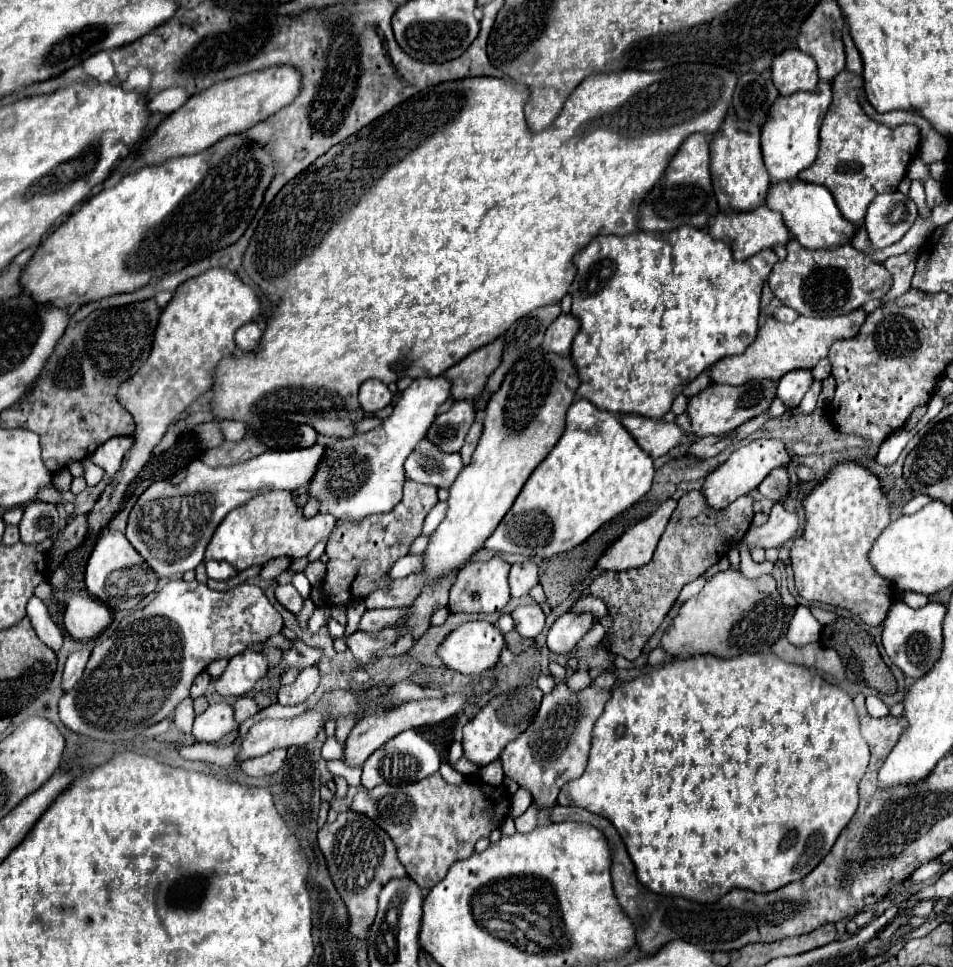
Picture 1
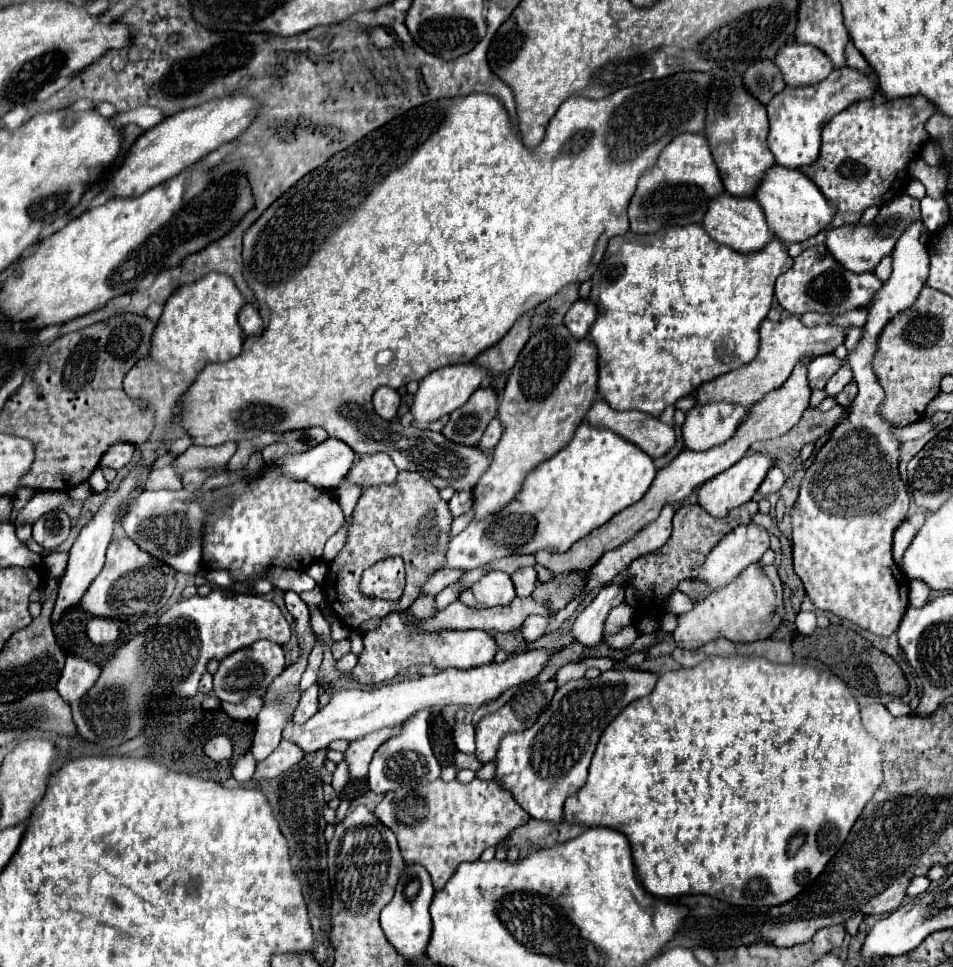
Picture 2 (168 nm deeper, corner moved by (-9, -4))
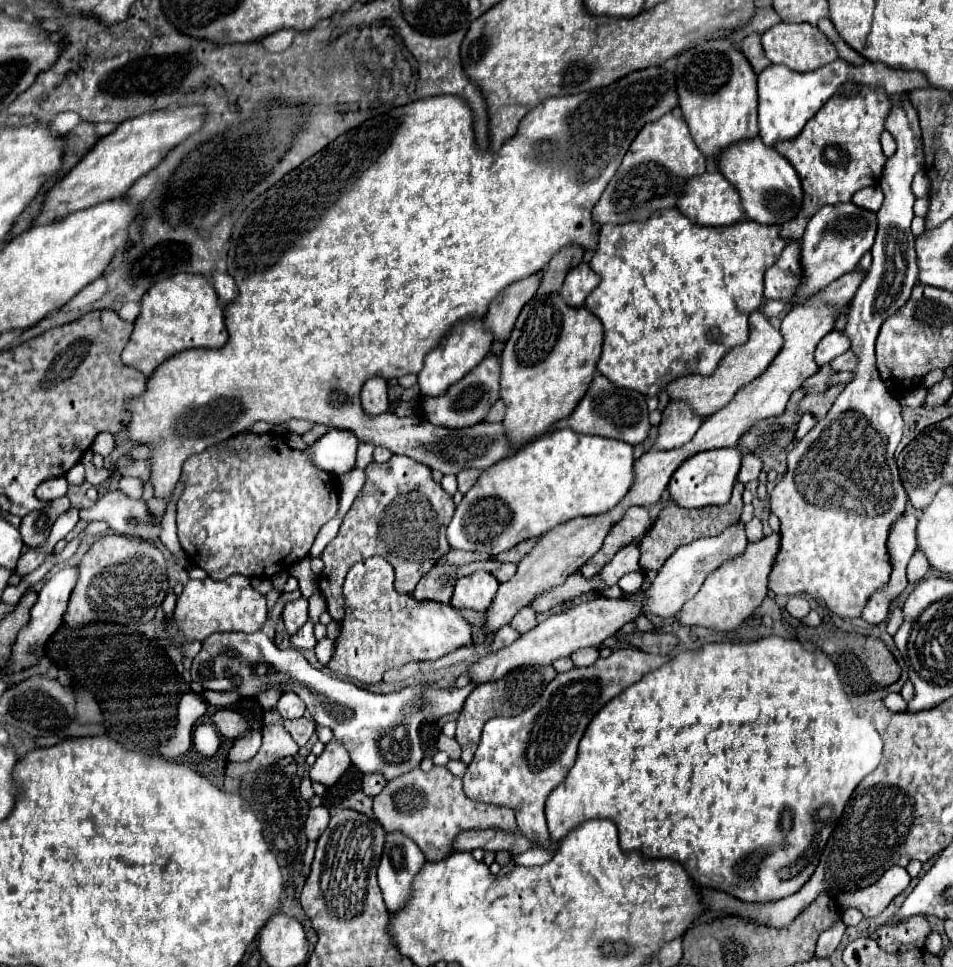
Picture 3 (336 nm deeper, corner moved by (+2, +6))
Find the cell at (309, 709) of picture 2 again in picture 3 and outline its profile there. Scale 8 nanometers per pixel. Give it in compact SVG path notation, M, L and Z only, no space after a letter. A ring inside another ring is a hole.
M288 691L288 693L284 693L284 695L280 697L276 709L278 709L278 713L280 713L282 717L286 717L286 719L296 719L296 717L302 717L302 715L304 715L306 705L304 705L304 701L302 701L294 691Z

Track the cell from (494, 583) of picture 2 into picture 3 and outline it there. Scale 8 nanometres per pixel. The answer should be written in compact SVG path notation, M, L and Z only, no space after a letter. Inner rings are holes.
M476 571L468 577L460 577L454 585L454 595L450 605L460 609L474 609L474 611L488 611L492 599L498 591L498 581L488 571Z

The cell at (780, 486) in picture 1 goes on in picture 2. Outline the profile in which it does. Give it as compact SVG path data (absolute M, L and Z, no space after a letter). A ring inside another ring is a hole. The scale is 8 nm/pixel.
M771 467L769 473L765 475L763 483L759 485L759 493L761 493L761 495L769 495L769 493L779 491L783 485L785 485L785 475L783 475L783 471L781 471L779 467Z

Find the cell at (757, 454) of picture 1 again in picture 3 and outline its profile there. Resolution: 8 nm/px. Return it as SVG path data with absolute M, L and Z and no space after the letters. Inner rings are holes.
M734 447L734 449L714 449L714 451L704 451L696 455L694 459L686 459L678 469L676 475L672 477L672 483L668 485L668 491L672 499L680 507L706 507L706 505L724 505L728 503L732 495L732 487L736 483L736 475L740 473L740 463L742 463L744 453Z

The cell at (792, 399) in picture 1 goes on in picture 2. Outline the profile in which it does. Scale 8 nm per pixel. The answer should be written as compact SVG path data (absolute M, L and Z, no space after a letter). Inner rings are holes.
M833 353L821 355L815 361L811 361L809 365L809 383L811 389L825 389L827 381L831 379L831 375L837 373L837 369L843 365L843 361L839 361Z

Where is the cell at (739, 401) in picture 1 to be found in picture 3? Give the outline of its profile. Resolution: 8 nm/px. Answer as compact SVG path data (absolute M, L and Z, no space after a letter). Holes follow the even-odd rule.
M670 401L668 407L662 411L662 423L660 433L654 443L654 449L676 449L688 443L700 425L704 423L704 417L696 415L690 407L690 403L684 401Z

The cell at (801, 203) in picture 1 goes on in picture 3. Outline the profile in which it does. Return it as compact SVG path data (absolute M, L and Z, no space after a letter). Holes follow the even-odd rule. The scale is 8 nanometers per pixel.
M760 137L728 147L728 151L720 155L718 167L740 193L748 219L760 225L784 225L798 215L802 207L802 185L796 169L772 147L766 147Z

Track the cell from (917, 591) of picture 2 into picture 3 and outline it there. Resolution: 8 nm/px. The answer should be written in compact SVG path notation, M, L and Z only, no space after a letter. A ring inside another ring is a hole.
M914 553L912 555L912 559L910 559L910 563L908 563L908 581L910 583L918 583L920 579L924 579L924 575L928 573L928 561L926 561L926 557L922 555L922 553Z

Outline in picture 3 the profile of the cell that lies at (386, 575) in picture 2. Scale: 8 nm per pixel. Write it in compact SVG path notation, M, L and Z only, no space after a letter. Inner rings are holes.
M384 557L358 561L346 575L344 597L346 617L342 621L334 657L328 663L328 669L336 675L346 675L372 685L382 681L384 671L390 667L400 667L408 661L432 661L472 645L472 627L452 605L416 601L396 593L394 567Z

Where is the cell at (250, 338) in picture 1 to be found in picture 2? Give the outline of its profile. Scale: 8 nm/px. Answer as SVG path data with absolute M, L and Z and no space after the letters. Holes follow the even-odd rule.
M245 303L241 307L241 311L239 311L239 325L241 325L245 335L259 335L263 331L261 315L251 303Z

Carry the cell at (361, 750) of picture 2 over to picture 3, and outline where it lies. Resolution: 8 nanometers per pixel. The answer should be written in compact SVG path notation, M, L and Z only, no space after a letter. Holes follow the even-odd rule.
M332 739L324 753L316 759L316 763L310 769L310 779L318 781L326 787L334 785L338 781L338 777L350 767L350 753L346 743L340 743L338 739Z

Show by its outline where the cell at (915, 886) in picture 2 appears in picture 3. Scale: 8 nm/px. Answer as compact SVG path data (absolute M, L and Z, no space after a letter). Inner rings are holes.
M892 867L872 887L866 887L864 891L842 895L840 897L842 909L854 907L854 909L862 911L864 917L874 917L874 915L882 913L886 909L886 905L908 887L908 883L910 883L908 871L904 867Z

